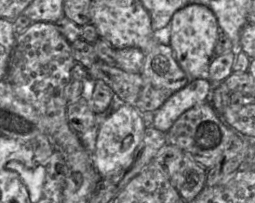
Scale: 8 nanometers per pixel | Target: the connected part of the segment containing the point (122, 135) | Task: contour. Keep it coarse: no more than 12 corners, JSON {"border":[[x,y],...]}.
{"border":[[114,104],[92,154],[101,178],[129,166],[143,140],[142,115]]}

